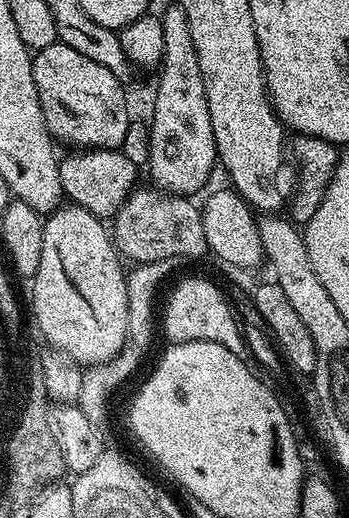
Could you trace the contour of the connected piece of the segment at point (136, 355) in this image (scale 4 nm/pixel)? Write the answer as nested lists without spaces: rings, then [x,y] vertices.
[[[171,256],[167,259],[158,259],[141,262],[127,272],[127,337],[119,349],[119,355],[104,364],[87,366],[84,369],[82,389],[76,404],[86,419],[96,429],[105,430],[108,417],[108,405],[114,393],[138,369],[145,359],[154,335],[154,301],[160,285],[174,272],[187,265],[188,259],[184,256]]]

